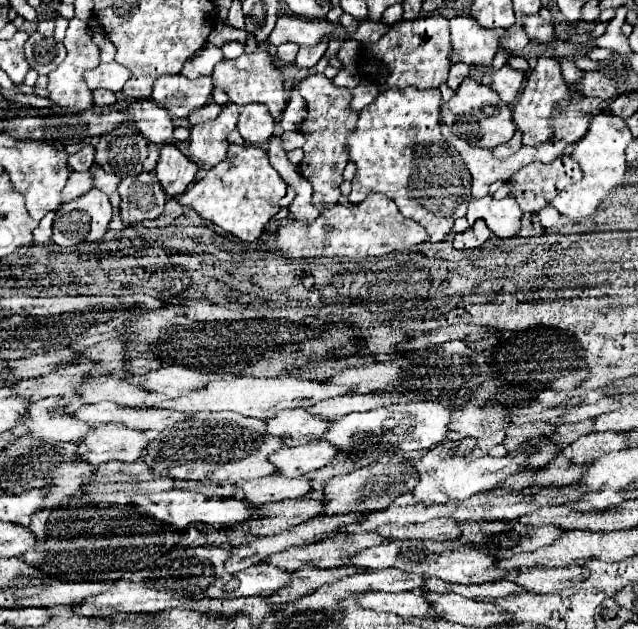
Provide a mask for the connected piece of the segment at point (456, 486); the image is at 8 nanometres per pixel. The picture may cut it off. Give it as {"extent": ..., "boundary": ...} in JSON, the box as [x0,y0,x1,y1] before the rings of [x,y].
{"extent":[412,440,528,504],"boundary":[[[460,440],[456,442],[456,448],[452,442],[442,442],[434,448],[430,448],[420,460],[414,462],[414,470],[418,476],[418,484],[412,490],[412,498],[418,504],[446,504],[456,498],[470,498],[478,492],[488,492],[496,488],[500,482],[510,478],[512,474],[522,470],[524,460],[528,458],[526,452],[516,454],[516,456],[482,456],[482,458],[470,458],[468,452],[472,450],[474,442],[472,440]]]}

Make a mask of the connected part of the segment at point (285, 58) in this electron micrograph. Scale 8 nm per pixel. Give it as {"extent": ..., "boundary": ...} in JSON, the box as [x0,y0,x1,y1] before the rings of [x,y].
{"extent":[276,42,298,66],"boundary":[[[286,42],[286,44],[278,46],[278,50],[276,50],[276,56],[278,56],[278,60],[284,66],[286,64],[292,64],[294,58],[296,58],[296,54],[298,54],[298,44],[292,44],[292,42]]]}

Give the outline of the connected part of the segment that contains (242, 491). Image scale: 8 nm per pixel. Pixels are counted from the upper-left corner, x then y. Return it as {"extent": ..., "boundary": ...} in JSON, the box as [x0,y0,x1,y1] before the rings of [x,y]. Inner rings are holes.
{"extent":[236,474,310,506],"boundary":[[[272,474],[272,476],[244,482],[238,488],[236,498],[242,498],[244,502],[260,506],[266,502],[304,498],[308,494],[308,488],[310,488],[310,482],[306,478],[284,478],[280,474]]]}

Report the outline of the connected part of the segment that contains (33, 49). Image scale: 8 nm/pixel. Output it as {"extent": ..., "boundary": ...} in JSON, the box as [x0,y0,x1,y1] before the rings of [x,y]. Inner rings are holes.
{"extent":[26,34,66,74],"boundary":[[[30,34],[26,46],[26,60],[38,74],[50,74],[58,64],[66,58],[66,50],[62,42],[54,42],[54,38],[44,38],[42,34]]]}

